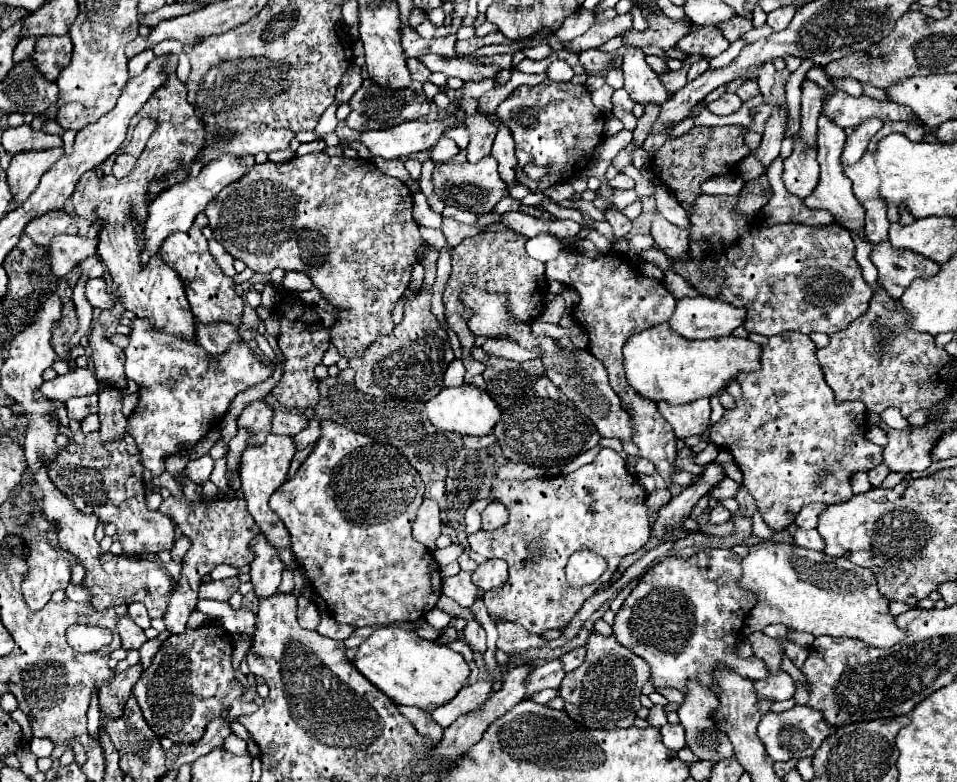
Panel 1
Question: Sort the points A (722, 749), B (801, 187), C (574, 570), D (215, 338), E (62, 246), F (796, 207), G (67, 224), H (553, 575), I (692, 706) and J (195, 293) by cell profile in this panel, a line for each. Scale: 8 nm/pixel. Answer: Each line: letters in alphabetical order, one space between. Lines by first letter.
A I
B
C
D
E
F
G
H
J

